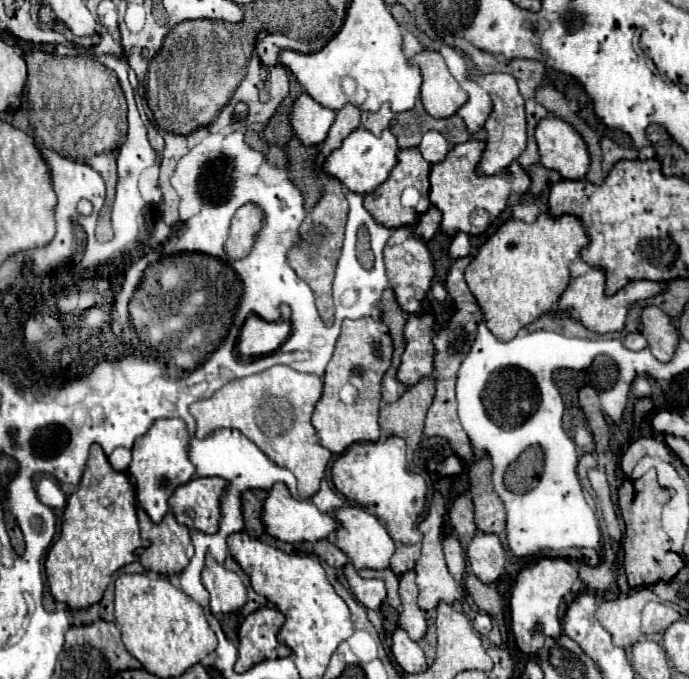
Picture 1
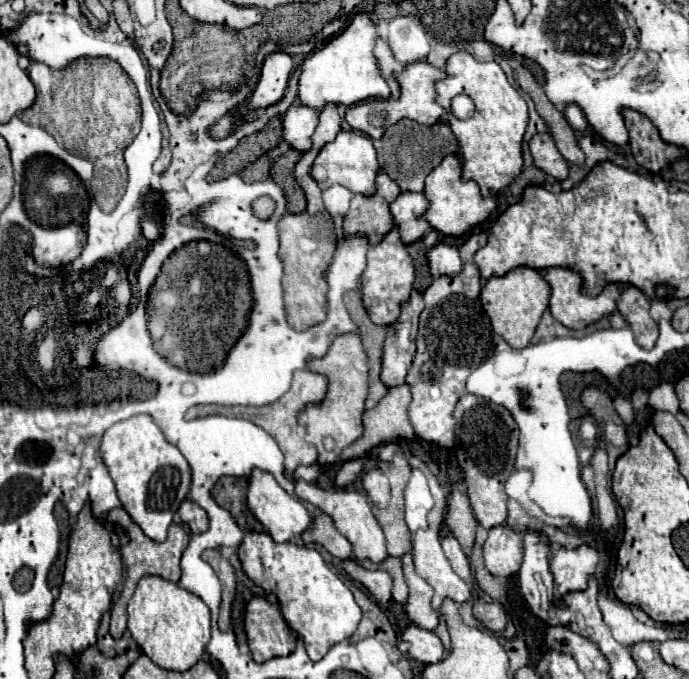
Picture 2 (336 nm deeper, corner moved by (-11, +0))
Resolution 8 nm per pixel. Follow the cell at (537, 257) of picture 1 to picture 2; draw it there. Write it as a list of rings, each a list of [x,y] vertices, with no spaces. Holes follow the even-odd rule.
[[[524,266],[510,270],[508,274],[504,274],[504,278],[488,278],[480,292],[480,302],[490,318],[492,330],[500,334],[512,348],[524,348],[530,344],[538,322],[548,308],[548,300],[550,286],[542,278],[542,274]]]

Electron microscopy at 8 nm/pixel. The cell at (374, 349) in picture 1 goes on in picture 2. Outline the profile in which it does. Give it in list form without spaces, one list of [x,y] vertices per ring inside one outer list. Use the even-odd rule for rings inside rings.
[[[340,334],[334,338],[328,354],[324,358],[310,358],[308,370],[324,374],[328,378],[328,392],[316,404],[306,404],[300,412],[300,424],[306,426],[306,440],[318,450],[318,464],[336,462],[340,452],[362,436],[362,412],[364,400],[368,396],[368,360],[358,334]],[[324,436],[336,440],[336,450],[328,452],[322,444]]]

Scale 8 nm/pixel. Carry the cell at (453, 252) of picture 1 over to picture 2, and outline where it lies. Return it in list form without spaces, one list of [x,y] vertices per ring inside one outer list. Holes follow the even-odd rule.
[[[436,244],[426,252],[426,260],[428,260],[428,270],[430,270],[432,278],[460,274],[460,270],[462,270],[462,260],[460,260],[456,246]]]

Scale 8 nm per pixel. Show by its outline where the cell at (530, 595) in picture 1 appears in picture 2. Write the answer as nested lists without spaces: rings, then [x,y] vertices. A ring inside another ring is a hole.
[[[582,544],[572,550],[568,548],[556,550],[550,560],[556,600],[560,600],[566,592],[584,590],[588,586],[588,578],[596,570],[596,564],[598,564],[598,552],[588,544]]]

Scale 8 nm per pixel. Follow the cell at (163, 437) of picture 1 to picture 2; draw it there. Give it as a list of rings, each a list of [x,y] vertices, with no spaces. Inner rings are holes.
[[[140,414],[110,426],[100,444],[100,456],[108,468],[122,508],[154,542],[164,542],[174,514],[190,490],[190,466],[182,452],[172,446],[152,416]]]

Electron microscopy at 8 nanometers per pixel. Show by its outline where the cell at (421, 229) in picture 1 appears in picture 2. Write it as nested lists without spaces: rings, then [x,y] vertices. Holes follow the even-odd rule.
[[[402,192],[390,204],[394,224],[398,226],[404,244],[412,244],[420,240],[424,232],[430,228],[428,222],[422,218],[426,208],[428,208],[428,200],[420,192]]]

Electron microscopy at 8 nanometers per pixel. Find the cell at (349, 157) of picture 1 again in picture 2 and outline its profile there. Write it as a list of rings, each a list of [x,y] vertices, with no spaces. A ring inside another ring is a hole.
[[[342,130],[342,132],[336,136],[336,140],[328,142],[328,144],[320,150],[320,154],[318,154],[318,158],[316,158],[314,164],[326,168],[326,172],[328,172],[328,178],[326,178],[324,182],[318,182],[322,190],[326,190],[326,188],[330,188],[330,186],[334,186],[334,184],[342,184],[342,186],[346,186],[350,192],[362,194],[362,196],[372,196],[374,190],[376,190],[376,186],[374,186],[374,180],[376,180],[376,174],[378,174],[376,150],[374,150],[374,146],[372,146],[372,140],[370,140],[368,136],[364,136],[364,134],[356,134],[356,132],[352,132],[352,130],[350,130],[350,132],[344,132],[344,130]]]

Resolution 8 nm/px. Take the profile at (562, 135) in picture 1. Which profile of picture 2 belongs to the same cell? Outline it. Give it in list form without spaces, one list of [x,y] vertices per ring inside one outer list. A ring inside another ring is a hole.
[[[548,132],[534,134],[530,140],[530,154],[534,158],[534,164],[544,170],[546,174],[554,176],[556,180],[564,180],[568,176],[568,162],[558,152],[552,136]]]

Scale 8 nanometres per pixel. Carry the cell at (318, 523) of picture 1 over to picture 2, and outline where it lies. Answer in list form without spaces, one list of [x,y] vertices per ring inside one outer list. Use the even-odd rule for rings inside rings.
[[[252,470],[250,480],[248,480],[246,504],[248,504],[248,510],[262,522],[262,526],[268,530],[268,534],[276,542],[290,542],[294,536],[300,536],[302,532],[306,532],[312,526],[312,518],[310,518],[308,510],[304,508],[304,504],[298,498],[286,494],[278,486],[278,482],[274,480],[274,476],[268,474],[268,472]]]

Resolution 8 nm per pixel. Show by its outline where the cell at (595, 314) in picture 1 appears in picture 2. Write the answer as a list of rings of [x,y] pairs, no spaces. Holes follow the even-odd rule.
[[[548,268],[544,272],[544,280],[550,286],[550,312],[552,312],[552,316],[560,324],[564,324],[566,328],[572,328],[572,330],[582,330],[588,324],[592,324],[604,316],[610,316],[616,310],[616,300],[620,298],[620,288],[616,284],[608,284],[598,296],[584,294],[582,292],[582,278],[568,268]]]

